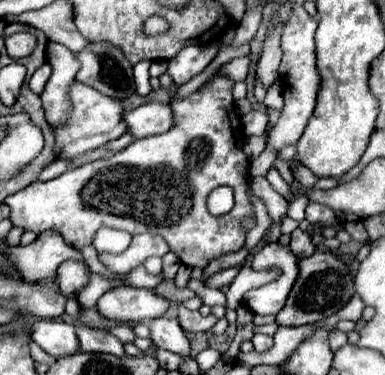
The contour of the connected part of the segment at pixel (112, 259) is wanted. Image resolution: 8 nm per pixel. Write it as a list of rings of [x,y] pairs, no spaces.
[[[141,234],[141,236],[133,238],[131,246],[123,254],[117,254],[117,256],[105,254],[105,256],[101,256],[101,260],[111,272],[127,274],[127,272],[135,270],[137,266],[141,266],[147,258],[165,256],[167,252],[169,252],[169,246],[159,236]]]

